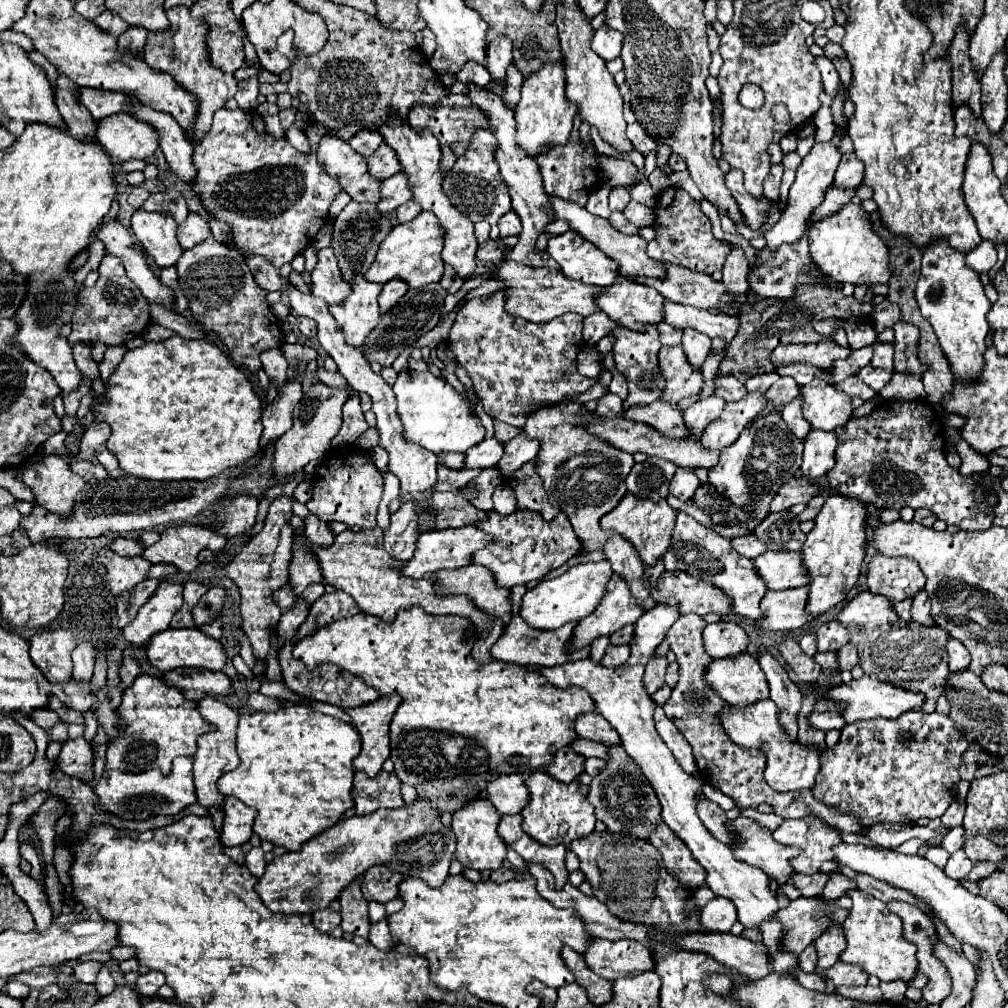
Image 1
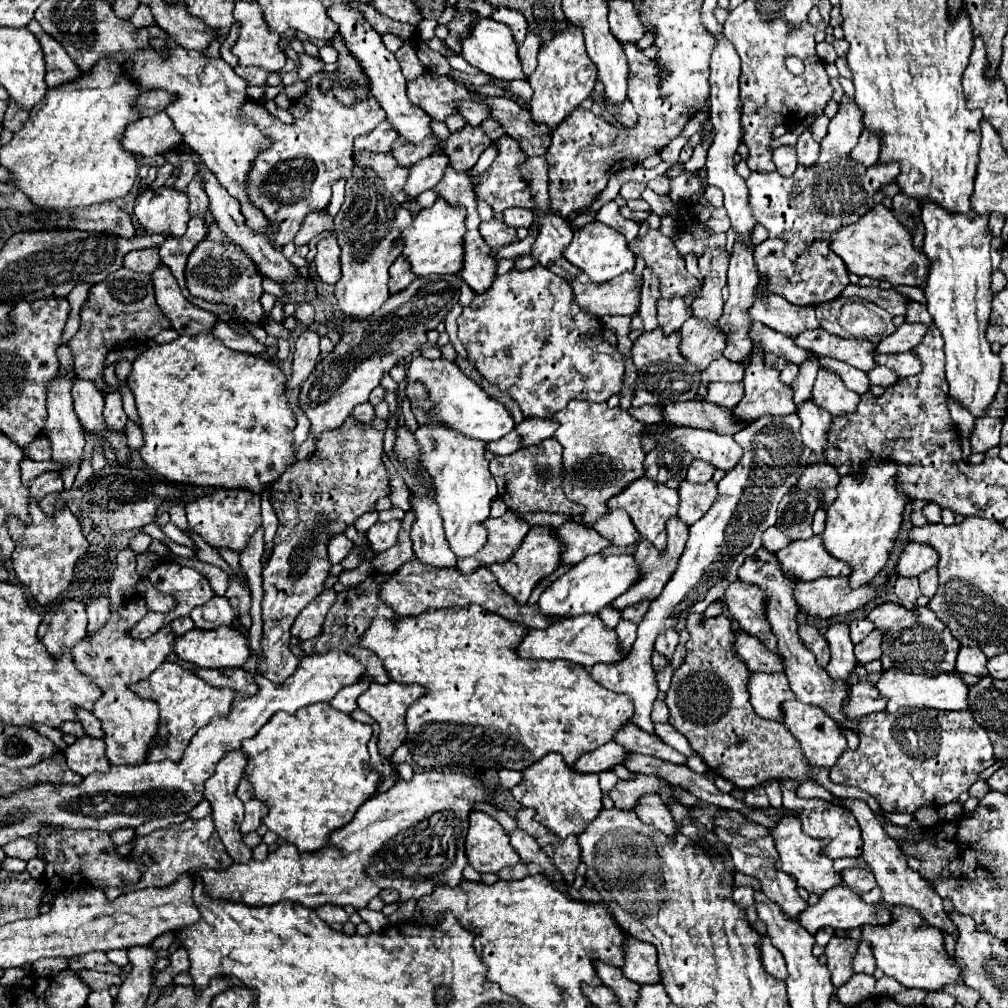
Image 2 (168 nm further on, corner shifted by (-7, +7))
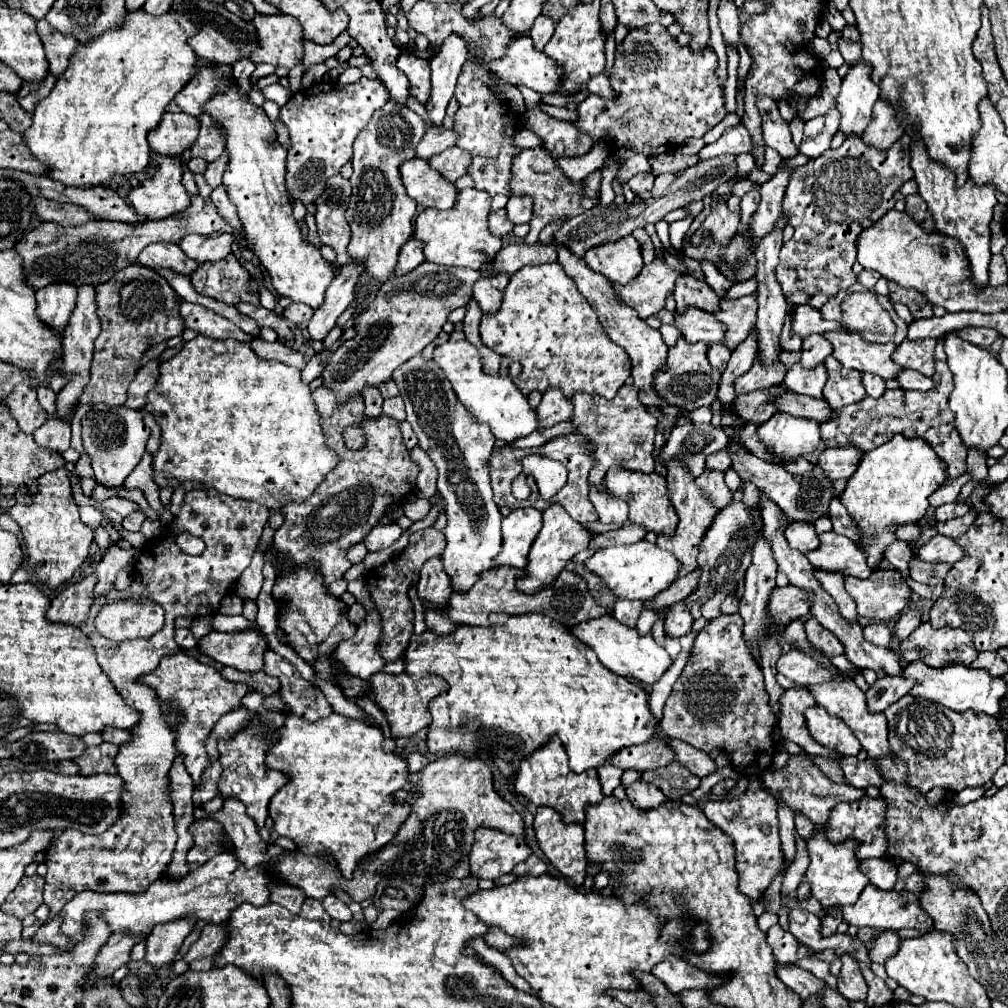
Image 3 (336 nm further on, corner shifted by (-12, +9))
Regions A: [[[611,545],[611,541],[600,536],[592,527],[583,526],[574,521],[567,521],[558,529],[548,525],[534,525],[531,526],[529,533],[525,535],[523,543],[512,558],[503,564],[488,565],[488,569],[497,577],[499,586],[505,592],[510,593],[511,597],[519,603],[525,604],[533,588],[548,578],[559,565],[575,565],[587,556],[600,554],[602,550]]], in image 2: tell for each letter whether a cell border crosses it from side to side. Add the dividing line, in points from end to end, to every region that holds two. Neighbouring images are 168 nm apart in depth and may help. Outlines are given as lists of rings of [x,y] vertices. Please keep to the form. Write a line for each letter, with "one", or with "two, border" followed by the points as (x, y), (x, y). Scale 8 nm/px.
A: two, border (556, 529), (556, 536), (563, 547), (560, 564)

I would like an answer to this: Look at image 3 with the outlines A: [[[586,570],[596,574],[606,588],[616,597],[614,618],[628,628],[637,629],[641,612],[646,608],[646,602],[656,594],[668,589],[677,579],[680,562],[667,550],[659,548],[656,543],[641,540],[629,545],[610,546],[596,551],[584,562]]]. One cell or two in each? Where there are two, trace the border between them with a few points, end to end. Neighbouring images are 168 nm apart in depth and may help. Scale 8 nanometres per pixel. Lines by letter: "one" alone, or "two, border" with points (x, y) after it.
A: two, border (616, 599), (639, 599), (645, 602)

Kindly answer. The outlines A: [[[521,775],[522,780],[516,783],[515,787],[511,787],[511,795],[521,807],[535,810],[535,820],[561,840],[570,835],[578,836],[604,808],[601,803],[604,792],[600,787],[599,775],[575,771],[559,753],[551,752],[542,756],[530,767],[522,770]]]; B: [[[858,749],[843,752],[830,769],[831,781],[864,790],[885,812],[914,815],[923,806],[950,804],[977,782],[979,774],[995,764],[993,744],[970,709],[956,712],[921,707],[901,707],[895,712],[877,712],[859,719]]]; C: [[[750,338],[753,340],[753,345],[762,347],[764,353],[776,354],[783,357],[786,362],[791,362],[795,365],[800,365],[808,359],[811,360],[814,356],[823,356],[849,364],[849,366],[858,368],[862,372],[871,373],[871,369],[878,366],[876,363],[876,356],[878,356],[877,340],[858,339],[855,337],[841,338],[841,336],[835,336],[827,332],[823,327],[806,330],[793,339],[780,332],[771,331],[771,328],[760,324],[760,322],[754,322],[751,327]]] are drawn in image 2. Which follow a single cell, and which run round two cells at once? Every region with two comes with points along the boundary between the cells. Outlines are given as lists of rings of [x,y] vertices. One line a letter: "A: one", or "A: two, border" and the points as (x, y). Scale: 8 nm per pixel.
A: one
B: one
C: two, border (794, 339), (800, 347), (811, 351), (815, 355)

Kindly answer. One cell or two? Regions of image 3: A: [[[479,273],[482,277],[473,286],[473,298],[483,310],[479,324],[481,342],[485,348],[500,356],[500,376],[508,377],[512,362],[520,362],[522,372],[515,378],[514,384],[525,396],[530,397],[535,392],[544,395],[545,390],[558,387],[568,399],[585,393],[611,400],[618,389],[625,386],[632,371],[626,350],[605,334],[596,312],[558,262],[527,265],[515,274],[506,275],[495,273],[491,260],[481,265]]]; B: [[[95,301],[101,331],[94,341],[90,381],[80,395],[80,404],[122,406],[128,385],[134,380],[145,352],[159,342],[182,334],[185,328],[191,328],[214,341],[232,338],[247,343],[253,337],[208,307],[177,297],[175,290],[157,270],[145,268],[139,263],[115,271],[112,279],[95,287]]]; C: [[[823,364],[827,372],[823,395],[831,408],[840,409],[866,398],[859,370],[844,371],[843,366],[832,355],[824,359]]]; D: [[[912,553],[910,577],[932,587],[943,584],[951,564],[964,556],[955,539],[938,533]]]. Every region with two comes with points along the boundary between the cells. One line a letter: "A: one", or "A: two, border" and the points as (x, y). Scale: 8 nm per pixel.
A: two, border (510, 275), (503, 290), (499, 308), (494, 312), (483, 313)
B: two, border (179, 298), (178, 313), (185, 327)
C: one
D: two, border (916, 550), (916, 556), (924, 562), (947, 562), (950, 565)

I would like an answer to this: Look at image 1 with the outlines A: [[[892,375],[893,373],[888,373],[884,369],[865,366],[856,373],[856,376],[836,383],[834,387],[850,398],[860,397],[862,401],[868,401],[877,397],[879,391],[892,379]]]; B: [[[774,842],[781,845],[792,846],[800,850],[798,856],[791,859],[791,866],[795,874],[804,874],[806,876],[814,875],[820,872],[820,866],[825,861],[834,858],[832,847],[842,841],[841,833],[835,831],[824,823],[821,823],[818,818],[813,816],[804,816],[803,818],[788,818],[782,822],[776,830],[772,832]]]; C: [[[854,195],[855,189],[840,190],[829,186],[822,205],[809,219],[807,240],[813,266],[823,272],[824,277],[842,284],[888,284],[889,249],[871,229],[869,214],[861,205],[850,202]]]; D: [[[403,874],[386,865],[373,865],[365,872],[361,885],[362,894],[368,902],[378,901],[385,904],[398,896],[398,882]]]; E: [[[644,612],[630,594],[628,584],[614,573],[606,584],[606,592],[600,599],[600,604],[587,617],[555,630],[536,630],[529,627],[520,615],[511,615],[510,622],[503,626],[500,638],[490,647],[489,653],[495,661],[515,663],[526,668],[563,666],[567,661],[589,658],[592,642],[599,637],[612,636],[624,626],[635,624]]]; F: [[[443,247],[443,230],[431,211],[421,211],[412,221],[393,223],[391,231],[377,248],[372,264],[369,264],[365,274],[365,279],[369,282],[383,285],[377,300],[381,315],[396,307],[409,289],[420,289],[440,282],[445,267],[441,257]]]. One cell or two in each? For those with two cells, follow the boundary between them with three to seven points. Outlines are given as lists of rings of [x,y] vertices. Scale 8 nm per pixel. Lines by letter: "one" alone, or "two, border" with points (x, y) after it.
A: two, border (855, 376), (866, 384), (877, 393)
B: one
C: two, border (849, 202), (846, 202), (834, 213), (815, 219), (809, 224)
D: one
E: two, border (576, 622), (571, 636), (564, 647), (568, 651), (577, 651), (590, 646)
F: two, border (383, 286), (396, 277), (409, 288)

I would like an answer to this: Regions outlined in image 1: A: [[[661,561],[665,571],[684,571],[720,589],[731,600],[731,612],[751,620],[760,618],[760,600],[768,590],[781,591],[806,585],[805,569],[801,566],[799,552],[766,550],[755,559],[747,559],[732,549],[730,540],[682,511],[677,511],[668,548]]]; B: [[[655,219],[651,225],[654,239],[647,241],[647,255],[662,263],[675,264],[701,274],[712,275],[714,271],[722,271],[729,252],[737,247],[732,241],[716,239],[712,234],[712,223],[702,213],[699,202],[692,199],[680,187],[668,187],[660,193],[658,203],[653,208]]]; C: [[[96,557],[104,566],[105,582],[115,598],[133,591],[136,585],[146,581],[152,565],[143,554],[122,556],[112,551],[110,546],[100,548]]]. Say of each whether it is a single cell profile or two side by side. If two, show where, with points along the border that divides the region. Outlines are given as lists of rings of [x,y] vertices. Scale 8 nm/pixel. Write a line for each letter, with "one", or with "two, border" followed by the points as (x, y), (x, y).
A: two, border (751, 560), (752, 568), (768, 589)
B: one
C: one

